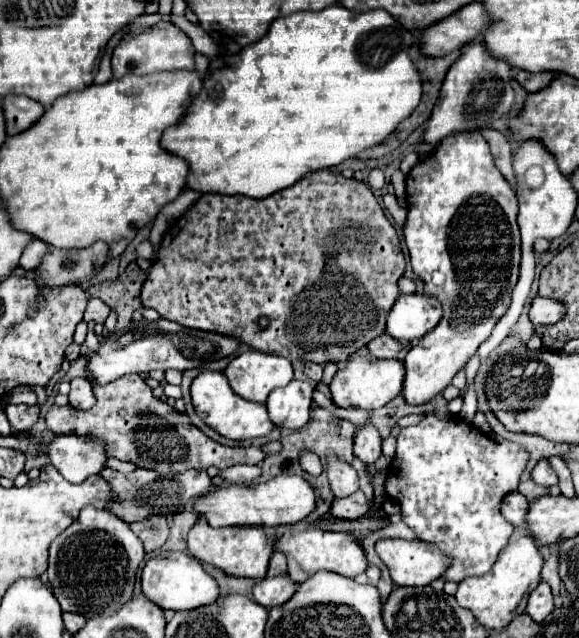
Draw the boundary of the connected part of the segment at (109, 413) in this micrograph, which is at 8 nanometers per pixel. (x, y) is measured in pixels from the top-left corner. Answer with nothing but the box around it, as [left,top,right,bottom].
[47,375,265,475]

